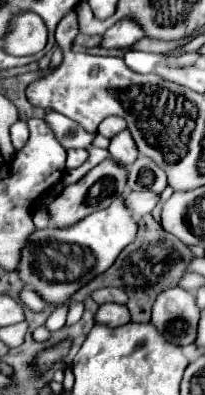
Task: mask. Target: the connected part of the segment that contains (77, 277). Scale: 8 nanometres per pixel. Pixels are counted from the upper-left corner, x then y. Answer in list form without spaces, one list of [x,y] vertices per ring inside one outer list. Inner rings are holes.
[[[123,199],[113,201],[107,209],[97,211],[89,215],[87,219],[79,221],[77,225],[69,229],[55,229],[55,249],[51,249],[51,227],[49,229],[37,229],[31,235],[31,247],[23,251],[21,263],[19,263],[19,275],[27,285],[35,285],[35,281],[43,281],[43,299],[47,299],[51,305],[55,305],[55,311],[47,319],[45,327],[49,331],[57,331],[65,325],[67,309],[69,309],[69,297],[83,285],[87,285],[91,279],[95,279],[99,273],[105,273],[117,255],[135,241],[137,235],[137,219],[127,209]]]

